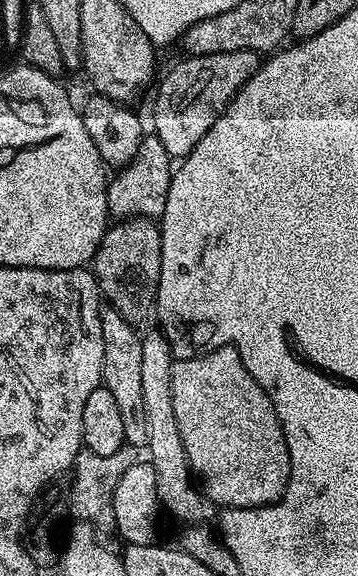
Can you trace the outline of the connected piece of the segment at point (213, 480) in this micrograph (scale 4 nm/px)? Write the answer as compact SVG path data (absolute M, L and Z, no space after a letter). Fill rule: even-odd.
M227 344L193 359L175 359L171 368L171 389L174 418L177 419L178 434L186 450L188 464L213 505L220 508L260 508L277 503L289 484L289 448L269 395L246 370L236 348Z

